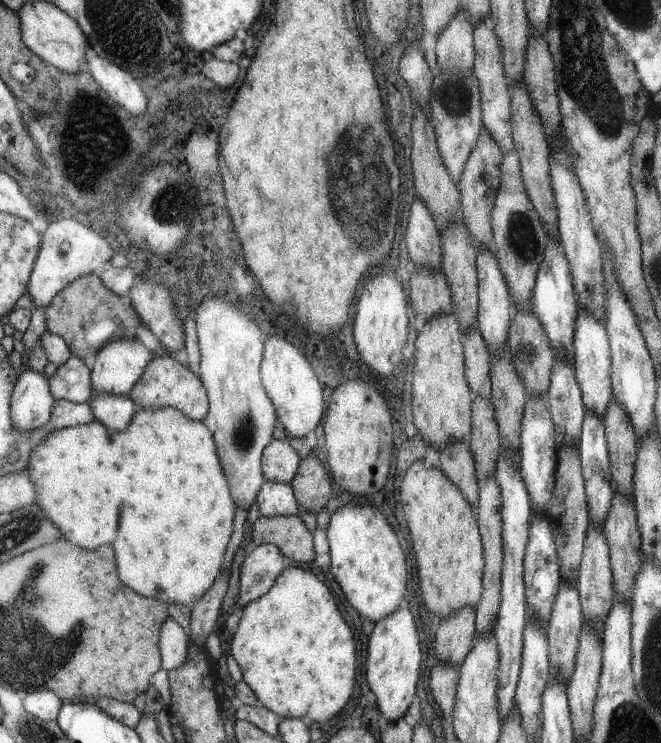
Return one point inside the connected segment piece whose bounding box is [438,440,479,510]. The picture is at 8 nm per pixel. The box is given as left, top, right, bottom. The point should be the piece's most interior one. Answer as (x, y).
(456, 462)

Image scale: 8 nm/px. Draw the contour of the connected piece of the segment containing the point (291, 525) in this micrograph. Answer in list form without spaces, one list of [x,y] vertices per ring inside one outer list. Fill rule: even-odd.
[[[299,515],[257,517],[252,525],[252,545],[263,543],[275,545],[283,556],[293,562],[313,562],[311,534]]]

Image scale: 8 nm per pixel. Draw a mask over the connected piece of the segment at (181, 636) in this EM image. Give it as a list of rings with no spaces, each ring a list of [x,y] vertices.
[[[172,618],[165,620],[159,639],[162,669],[171,671],[181,667],[188,654],[189,634]]]

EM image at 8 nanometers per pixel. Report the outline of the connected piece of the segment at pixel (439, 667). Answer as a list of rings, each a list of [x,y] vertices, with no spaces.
[[[437,662],[431,668],[428,679],[431,694],[439,706],[439,710],[445,716],[451,716],[451,711],[454,707],[454,696],[458,683],[458,668],[447,663]]]

